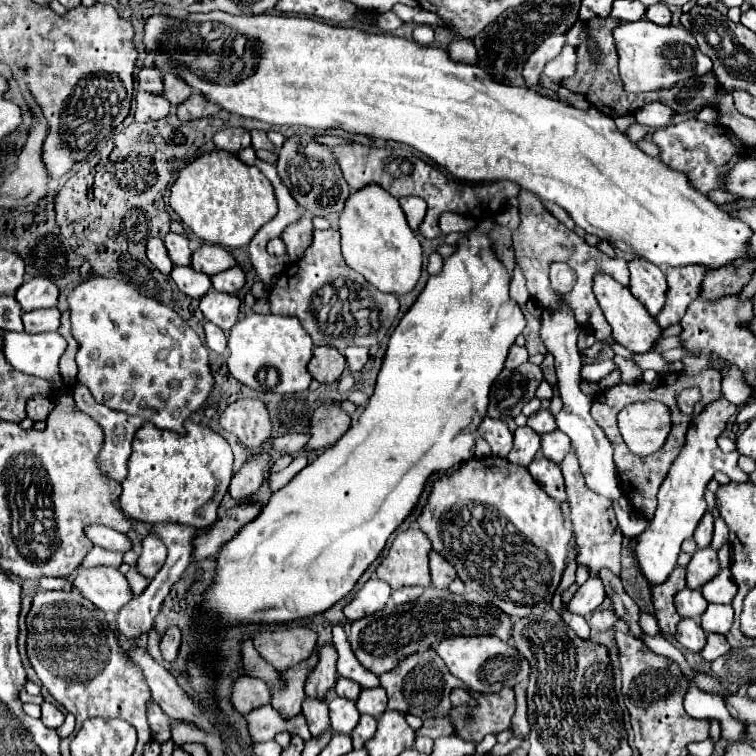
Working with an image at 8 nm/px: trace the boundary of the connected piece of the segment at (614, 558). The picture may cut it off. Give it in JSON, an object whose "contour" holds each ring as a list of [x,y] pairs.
{"contour":[[[567,454],[561,462],[565,488],[567,488],[567,500],[571,504],[571,520],[573,520],[573,536],[575,536],[575,560],[581,566],[587,566],[591,570],[591,576],[599,576],[601,568],[609,568],[615,576],[621,576],[621,542],[623,534],[619,530],[613,506],[609,498],[593,494],[581,476],[579,464],[575,454]]]}

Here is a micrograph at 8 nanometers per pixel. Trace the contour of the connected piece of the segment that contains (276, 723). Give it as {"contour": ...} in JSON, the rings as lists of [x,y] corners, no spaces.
{"contour":[[[261,706],[257,710],[251,710],[245,718],[249,722],[249,732],[255,742],[273,740],[279,732],[297,734],[303,740],[311,738],[303,714],[297,714],[295,718],[283,718],[273,706]]]}

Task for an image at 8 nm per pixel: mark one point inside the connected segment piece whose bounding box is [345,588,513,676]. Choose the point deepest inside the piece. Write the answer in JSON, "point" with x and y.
{"point":[380,641]}

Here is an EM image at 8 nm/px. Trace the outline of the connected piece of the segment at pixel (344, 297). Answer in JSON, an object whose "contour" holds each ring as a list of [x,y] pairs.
{"contour":[[[331,228],[313,232],[313,242],[305,250],[305,256],[291,264],[273,284],[269,302],[273,314],[299,318],[315,346],[333,346],[337,350],[345,350],[347,346],[377,346],[399,312],[397,296],[383,294],[345,264],[339,250],[339,232]]]}

